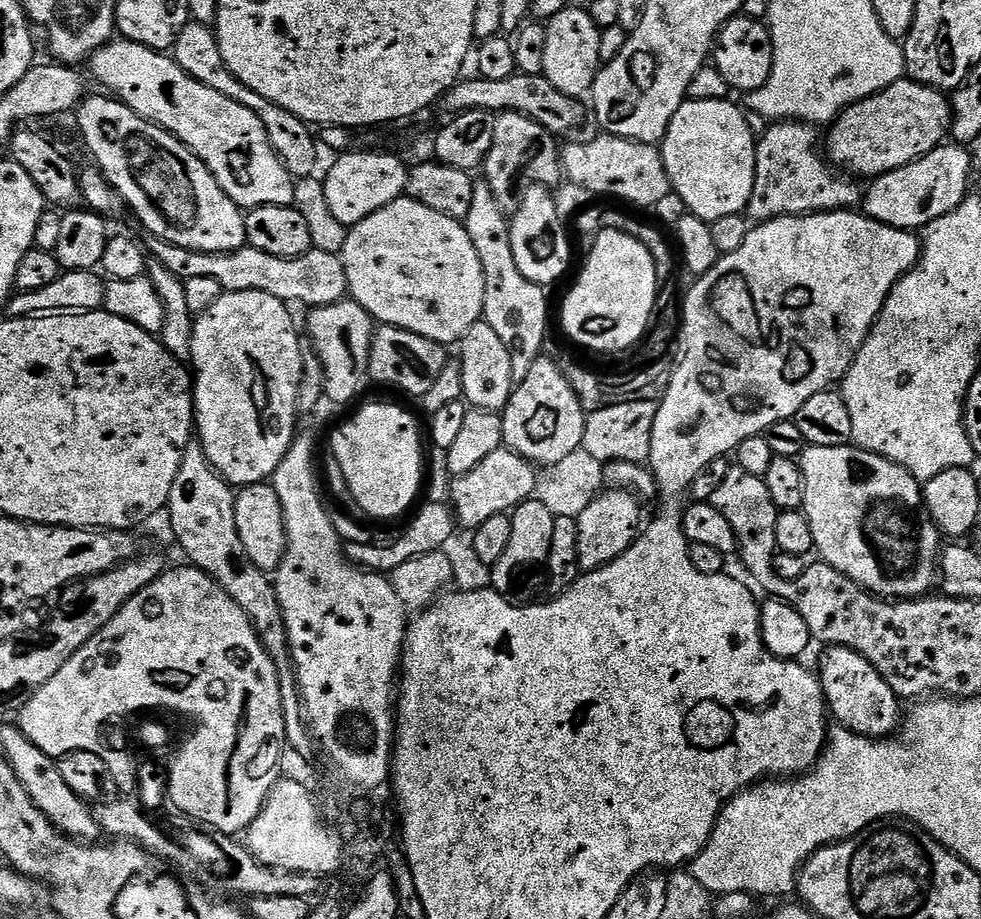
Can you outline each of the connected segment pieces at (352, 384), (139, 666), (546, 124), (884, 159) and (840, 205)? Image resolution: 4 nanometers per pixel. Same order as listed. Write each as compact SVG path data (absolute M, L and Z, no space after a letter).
M345 298L311 309L307 313L307 339L314 342L314 350L318 358L322 358L322 366L326 374L324 395L336 404L348 404L356 400L370 385L368 363L374 335L374 321L366 309L356 300Z
M183 567L176 568L173 572L172 569L165 571L154 583L146 586L134 598L130 598L130 602L126 602L126 606L122 606L122 610L118 610L118 614L114 614L114 618L110 618L110 622L106 622L106 626L102 626L102 630L98 630L98 634L94 634L94 638L90 638L90 642L86 642L86 646L82 646L82 650L78 650L78 654L74 654L74 658L70 658L70 662L66 662L66 666L62 666L62 670L54 674L54 678L50 678L50 682L46 682L18 709L18 726L22 734L26 734L26 738L30 738L34 746L38 746L38 750L42 750L47 756L59 758L71 752L88 752L92 749L92 744L100 744L96 737L100 720L108 720L108 716L114 715L115 712L128 712L128 708L140 708L140 704L172 704L172 708L184 708L184 712L192 712L192 716L200 719L200 736L196 736L196 740L192 740L192 745L185 750L184 756L180 756L176 777L167 778L172 783L172 792L176 792L176 797L170 801L171 807L185 812L192 820L201 820L202 823L217 828L220 832L244 834L258 818L269 794L282 778L281 773L276 773L276 767L279 766L284 752L286 753L288 739L280 697L280 673L276 671L272 655L265 650L260 633L248 620L242 606L238 606L238 602L234 602L234 598L230 598L230 594L226 594L226 590L222 590L222 586L218 586L218 582L214 582L214 578L207 576L202 569Z
M544 75L522 76L491 79L475 78L476 80L461 79L452 85L442 97L442 105L448 114L459 114L470 110L486 110L493 114L502 112L517 112L538 122L547 132L557 138L572 138L584 124L584 108L575 96L562 94L555 86L550 86Z
M905 78L886 86L870 98L859 100L858 103L852 104L847 110L841 112L827 129L829 132L828 136L826 132L826 156L837 169L845 173L855 174L857 177L875 178L905 168L910 162L921 160L935 148L941 147L951 127L952 105L949 97L941 89Z
M776 122L756 141L754 190L746 209L749 221L765 224L783 216L805 216L811 212L852 210L861 203L862 188L851 175L841 174L822 151L822 136L815 127L799 122Z

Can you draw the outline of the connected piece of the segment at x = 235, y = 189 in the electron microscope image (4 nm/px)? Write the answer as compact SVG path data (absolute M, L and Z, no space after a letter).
M113 39L104 47L93 52L90 57L92 76L113 97L123 102L130 110L134 110L142 118L154 121L160 128L174 134L190 151L214 174L218 186L226 190L230 199L239 204L241 209L251 210L267 204L287 204L294 202L294 177L284 169L280 155L270 146L270 138L262 126L262 122L246 106L218 94L218 90L210 90L210 86L199 84L190 74L178 67L171 55L156 52L132 40Z

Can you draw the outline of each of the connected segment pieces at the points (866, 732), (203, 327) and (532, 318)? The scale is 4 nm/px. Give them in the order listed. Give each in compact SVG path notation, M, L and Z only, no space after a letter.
M838 644L823 650L825 652L820 660L818 675L824 686L827 711L833 717L836 715L843 727L860 736L891 737L902 724L901 697L890 690L886 678L882 678L882 674L878 674L878 670L862 654Z
M258 290L245 292L225 292L200 316L195 317L192 325L192 355L190 368L194 373L194 432L198 437L199 447L204 449L208 461L215 466L216 471L233 486L246 484L263 484L271 481L278 466L286 458L293 440L297 439L296 416L300 406L300 379L302 378L302 358L300 357L301 333L296 333L296 324L292 321L289 305L283 300L274 298Z
M477 182L474 186L474 203L470 206L470 214L466 216L462 222L465 230L470 234L470 242L474 242L474 250L478 250L478 262L482 262L482 274L484 275L484 315L483 323L490 326L490 330L494 330L494 334L498 334L498 338L502 338L502 346L506 346L506 350L510 350L510 362L512 363L512 374L517 381L524 380L530 370L530 366L534 366L534 362L545 351L544 339L548 336L548 296L543 287L534 282L530 282L530 278L526 278L526 274L522 274L522 270L518 270L518 262L514 262L514 250L510 247L510 218L498 206L498 198L494 196L488 183Z

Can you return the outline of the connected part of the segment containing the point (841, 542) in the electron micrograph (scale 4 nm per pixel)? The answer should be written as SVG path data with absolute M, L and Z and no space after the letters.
M843 444L842 446L809 446L798 457L800 469L806 478L806 498L804 499L804 517L810 522L810 530L814 534L816 543L815 551L820 552L819 559L825 564L834 566L842 574L846 574L854 582L858 582L868 592L875 592L877 596L885 598L899 598L901 600L911 600L927 596L933 591L932 588L938 584L938 569L940 566L940 553L942 551L942 533L940 528L932 521L932 516L928 512L928 507L924 504L924 489L921 481L914 479L908 469L898 466L894 462L887 460L885 456L879 456L873 452L868 452L865 448L858 448Z

